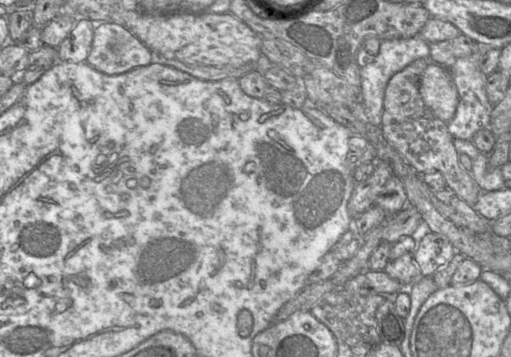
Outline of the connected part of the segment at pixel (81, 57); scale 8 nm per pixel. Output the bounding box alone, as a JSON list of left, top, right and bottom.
[57,18,94,62]

